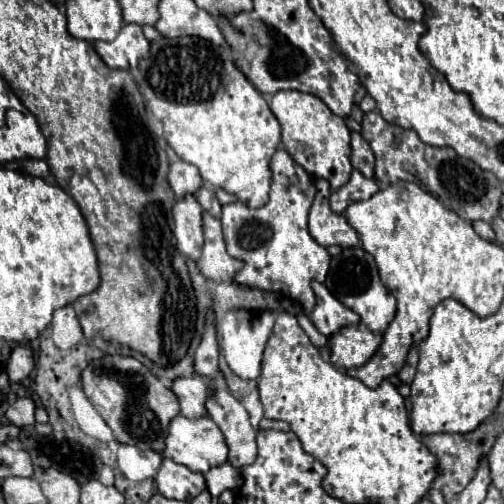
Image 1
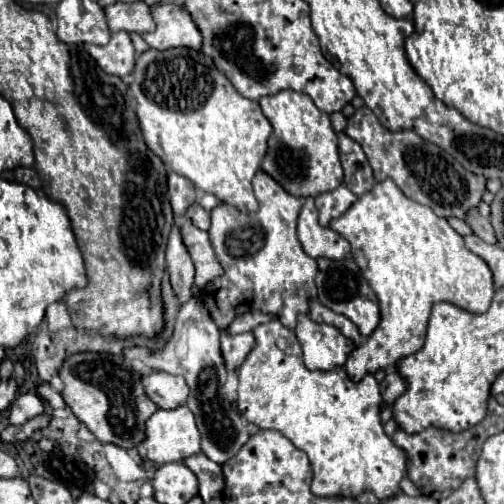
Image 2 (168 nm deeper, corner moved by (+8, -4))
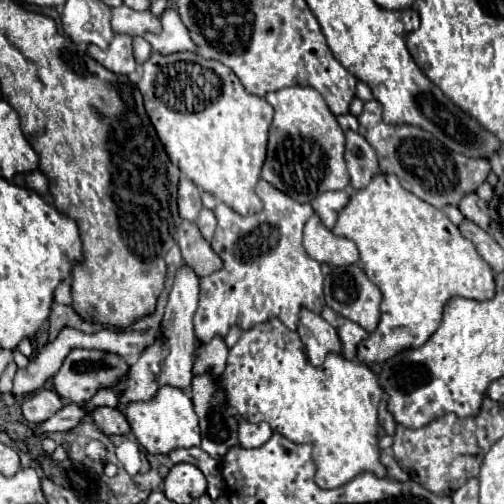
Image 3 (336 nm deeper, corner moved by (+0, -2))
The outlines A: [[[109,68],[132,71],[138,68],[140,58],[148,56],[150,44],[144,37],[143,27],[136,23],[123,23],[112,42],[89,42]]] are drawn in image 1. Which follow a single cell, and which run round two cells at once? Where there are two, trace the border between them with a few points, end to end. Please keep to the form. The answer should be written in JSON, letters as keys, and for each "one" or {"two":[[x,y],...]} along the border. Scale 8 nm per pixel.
{"A":"one"}

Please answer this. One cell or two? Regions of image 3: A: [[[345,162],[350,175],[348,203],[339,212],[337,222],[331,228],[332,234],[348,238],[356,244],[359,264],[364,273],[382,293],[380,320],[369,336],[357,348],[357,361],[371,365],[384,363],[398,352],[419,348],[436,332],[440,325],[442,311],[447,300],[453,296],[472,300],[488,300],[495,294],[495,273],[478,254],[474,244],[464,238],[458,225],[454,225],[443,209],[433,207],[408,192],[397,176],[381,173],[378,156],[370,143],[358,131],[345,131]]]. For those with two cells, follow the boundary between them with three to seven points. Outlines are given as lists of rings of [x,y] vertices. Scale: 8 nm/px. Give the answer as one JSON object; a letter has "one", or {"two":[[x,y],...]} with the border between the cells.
{"A":{"two":[[380,173],[364,187],[351,190]]}}

